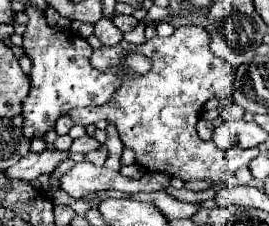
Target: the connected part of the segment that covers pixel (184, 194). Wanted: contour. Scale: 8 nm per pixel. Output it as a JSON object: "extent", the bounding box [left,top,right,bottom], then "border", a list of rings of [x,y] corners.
{"extent":[164,187,216,203],"border":[[[166,187],[164,191],[166,191],[170,197],[178,199],[178,201],[186,201],[186,203],[202,203],[202,201],[214,197],[216,187],[210,187],[210,189],[200,191],[200,193],[194,193],[194,191],[188,191],[188,189],[174,189],[174,187]]]}

